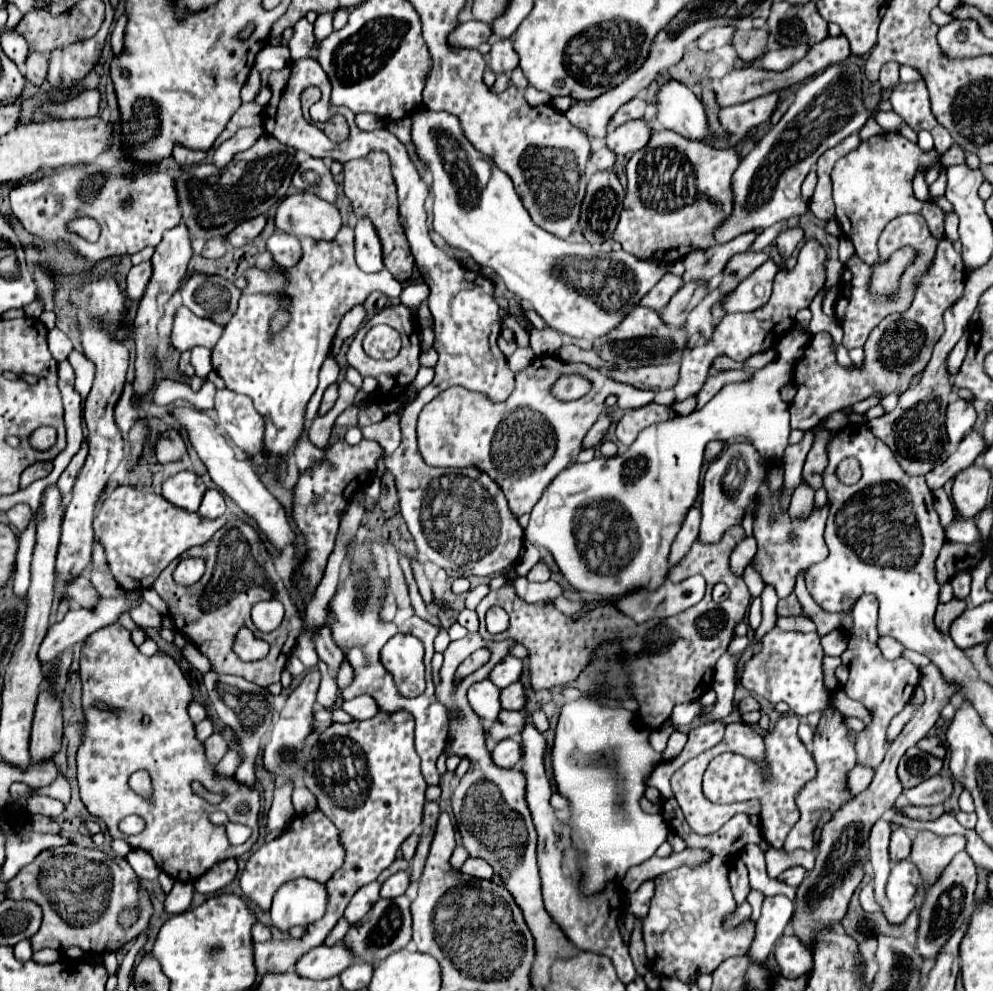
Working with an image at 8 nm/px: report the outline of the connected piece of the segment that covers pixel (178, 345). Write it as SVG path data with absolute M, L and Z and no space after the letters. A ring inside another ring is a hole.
M181 305L175 311L171 345L179 353L185 353L185 351L189 351L191 347L197 347L197 345L213 349L213 345L217 343L217 337L221 337L221 333L223 333L223 327L211 323L209 319L197 317L185 305Z

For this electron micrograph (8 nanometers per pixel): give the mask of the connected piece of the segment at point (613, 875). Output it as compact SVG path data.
M581 697L575 705L563 705L561 709L553 747L553 769L559 793L563 793L573 807L573 841L577 849L585 851L581 861L585 893L601 891L607 881L621 881L629 867L653 857L657 847L667 841L669 829L662 815L645 815L639 807L639 797L645 791L645 777L661 759L661 753L655 753L649 747L647 737L649 731L637 731L633 727L633 713L601 707L587 697Z

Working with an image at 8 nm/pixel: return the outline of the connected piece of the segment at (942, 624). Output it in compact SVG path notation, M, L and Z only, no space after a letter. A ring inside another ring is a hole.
M951 599L949 603L939 603L937 613L935 613L935 625L941 629L941 633L947 633L951 623L967 609L967 601L961 599Z

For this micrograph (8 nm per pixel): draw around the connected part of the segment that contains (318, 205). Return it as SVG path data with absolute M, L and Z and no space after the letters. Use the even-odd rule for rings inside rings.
M305 191L305 193L295 193L295 195L283 199L283 203L279 205L279 209L275 213L275 227L281 231L287 231L299 239L311 237L311 239L333 241L341 229L341 215L335 205L329 205L321 197Z

